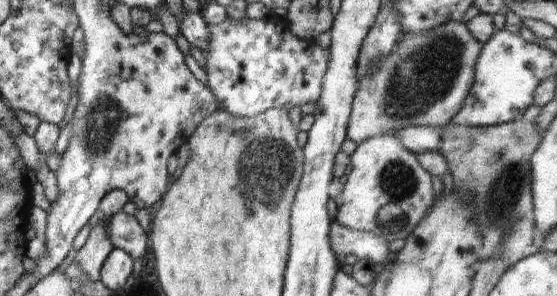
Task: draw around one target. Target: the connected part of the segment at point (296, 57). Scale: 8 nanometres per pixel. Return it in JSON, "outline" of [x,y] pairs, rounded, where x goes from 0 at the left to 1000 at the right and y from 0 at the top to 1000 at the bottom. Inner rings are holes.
{"outline":[[[496,54],[478,68],[456,68],[438,57],[431,71],[417,71],[409,57],[395,84],[373,84],[377,152],[364,172],[370,199],[372,294],[384,314],[391,368],[424,389],[451,395],[465,389],[487,365],[540,361],[557,348],[569,355],[576,328],[582,247],[589,233],[591,172],[580,166],[567,139],[542,135],[519,105],[513,61]]]}

